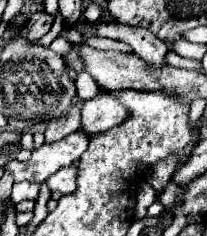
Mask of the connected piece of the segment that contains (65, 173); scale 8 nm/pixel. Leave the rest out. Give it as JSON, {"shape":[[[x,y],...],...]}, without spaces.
{"shape":[[[71,165],[71,167],[59,169],[53,177],[49,177],[47,187],[51,191],[59,191],[61,195],[69,195],[75,191],[75,181],[77,181],[77,169]]]}

